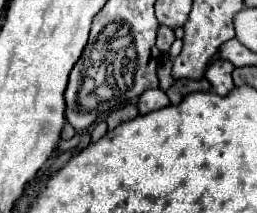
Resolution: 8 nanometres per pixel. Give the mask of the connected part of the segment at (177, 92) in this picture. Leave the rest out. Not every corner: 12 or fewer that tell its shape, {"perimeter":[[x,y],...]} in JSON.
{"perimeter":[[175,80],[165,92],[171,104],[179,104],[189,92],[211,90],[211,84],[201,80]]}

